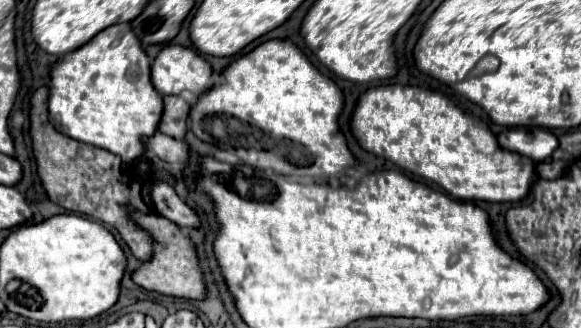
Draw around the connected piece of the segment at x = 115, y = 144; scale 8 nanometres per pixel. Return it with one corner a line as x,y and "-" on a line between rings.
126,23
112,25
98,33
90,43
84,47
66,53
58,63
52,65
52,81
50,81
50,103
48,103
48,119
50,123
64,135
102,147
120,155
122,166
130,172
131,166
140,157
144,157
144,137
152,137
158,133
160,115
164,111
164,99
154,89
150,77
150,59
142,47
142,41
134,35
132,27

